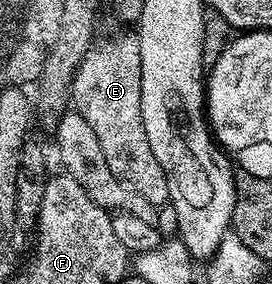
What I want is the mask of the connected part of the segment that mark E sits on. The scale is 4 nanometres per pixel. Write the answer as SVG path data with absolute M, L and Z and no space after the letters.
M135 32L124 33L121 37L108 37L105 41L97 40L76 72L72 81L71 104L75 112L90 123L94 135L98 135L98 143L102 147L102 155L106 155L106 163L110 171L129 189L138 191L150 203L160 207L168 201L168 180L154 155L150 151L150 143L146 139L146 127L142 123L142 55L140 54L140 38Z

